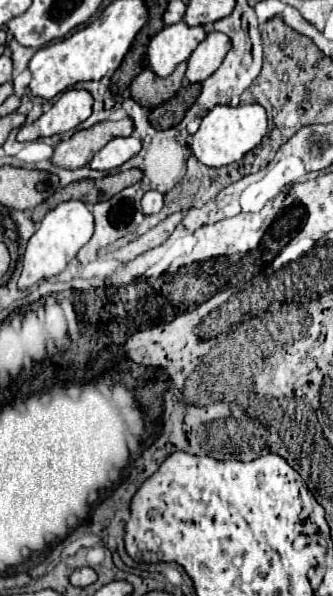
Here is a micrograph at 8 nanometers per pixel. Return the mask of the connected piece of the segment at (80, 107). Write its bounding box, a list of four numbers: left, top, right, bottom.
[18,89,92,141]

